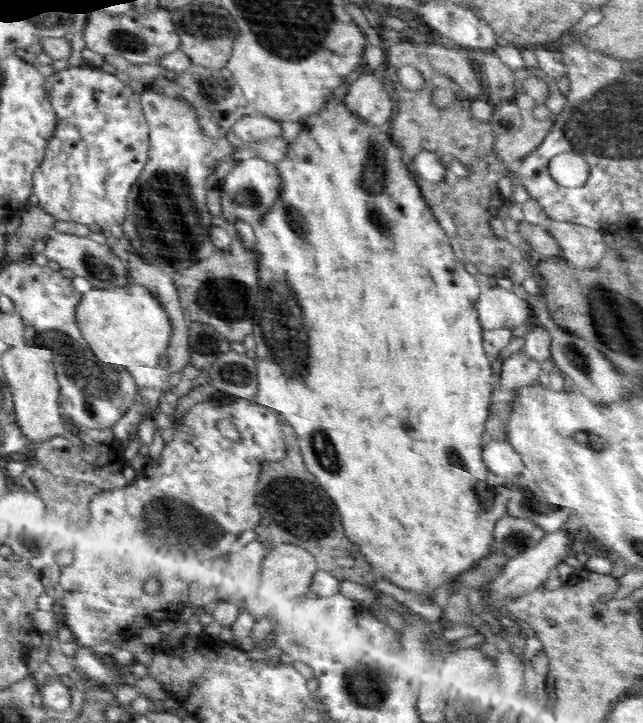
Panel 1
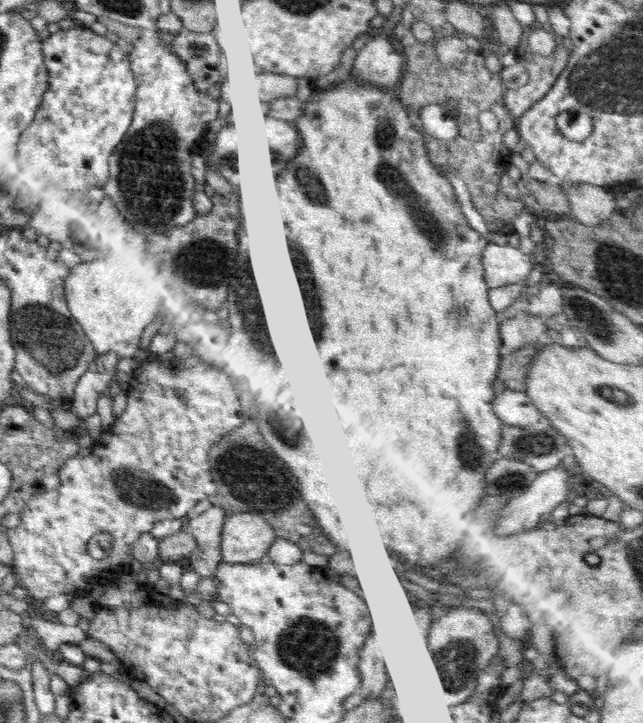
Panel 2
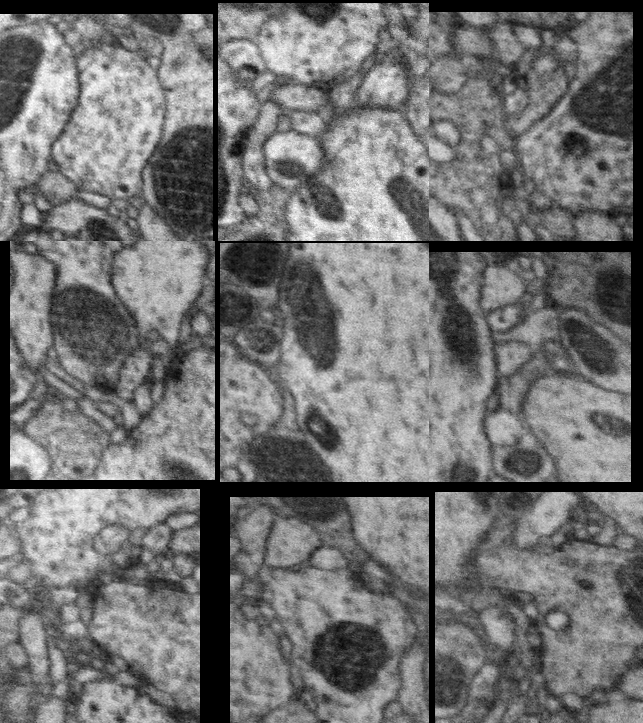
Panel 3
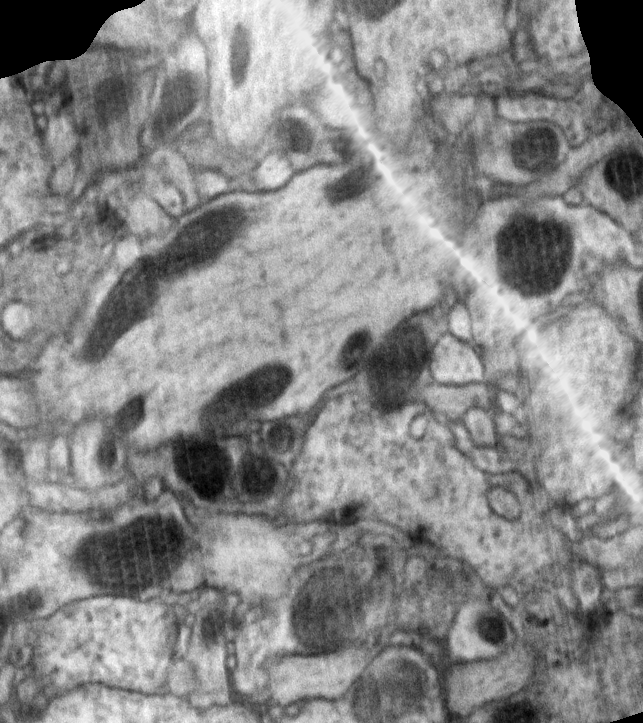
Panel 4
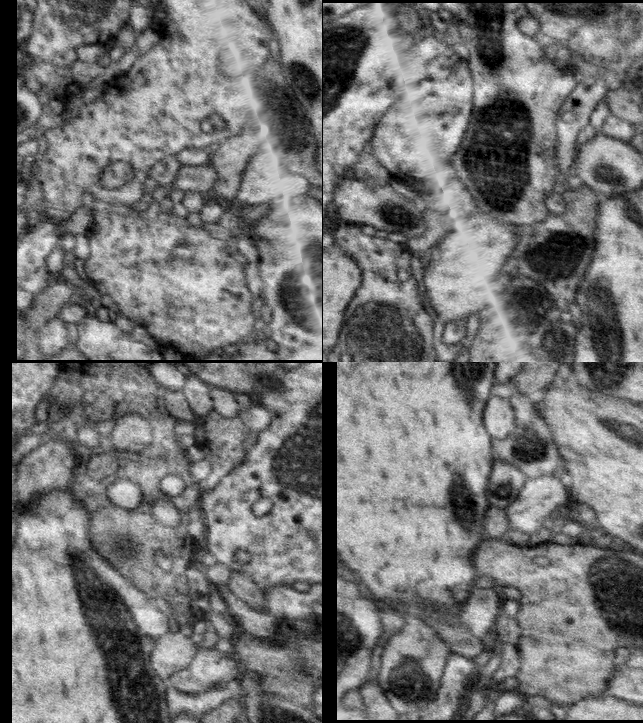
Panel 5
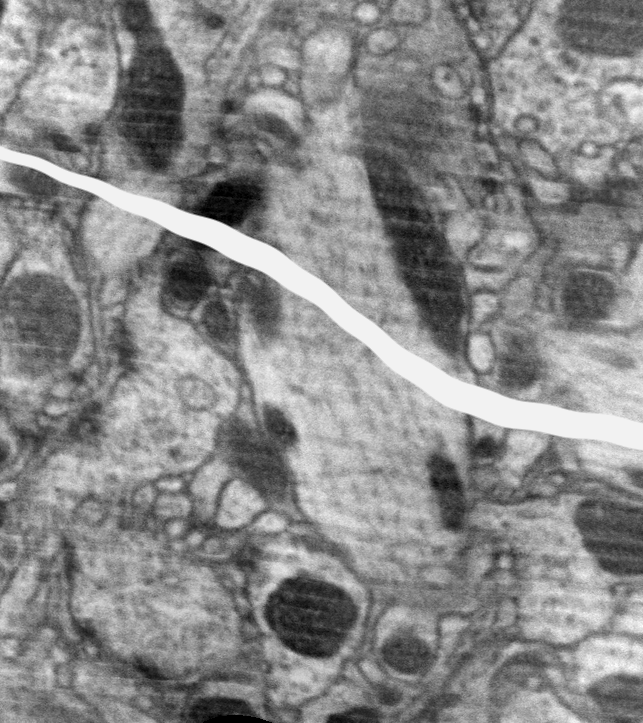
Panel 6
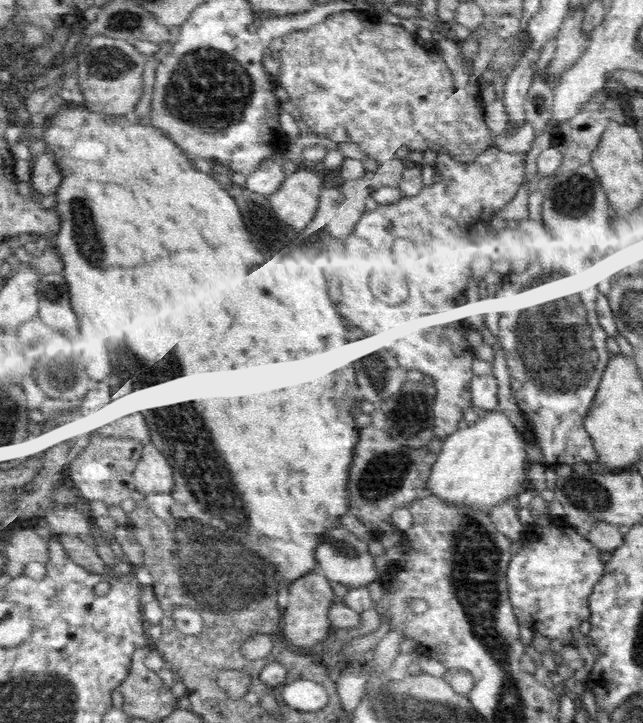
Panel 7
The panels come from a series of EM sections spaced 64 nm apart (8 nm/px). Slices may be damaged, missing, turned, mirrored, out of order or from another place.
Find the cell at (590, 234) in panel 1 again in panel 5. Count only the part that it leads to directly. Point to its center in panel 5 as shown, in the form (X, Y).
(286, 603)

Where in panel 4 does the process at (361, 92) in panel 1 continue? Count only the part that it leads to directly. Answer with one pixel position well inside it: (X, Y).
(8, 399)

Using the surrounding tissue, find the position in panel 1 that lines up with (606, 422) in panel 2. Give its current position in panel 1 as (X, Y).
(586, 470)

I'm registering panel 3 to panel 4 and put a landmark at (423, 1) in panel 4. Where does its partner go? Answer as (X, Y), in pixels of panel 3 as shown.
(617, 623)

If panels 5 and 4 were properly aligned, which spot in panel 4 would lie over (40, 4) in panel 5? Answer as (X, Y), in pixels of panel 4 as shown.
(370, 633)

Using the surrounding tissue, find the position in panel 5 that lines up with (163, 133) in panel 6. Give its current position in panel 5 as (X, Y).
(509, 174)

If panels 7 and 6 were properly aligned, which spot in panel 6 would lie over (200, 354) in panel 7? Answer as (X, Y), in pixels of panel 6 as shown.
(396, 322)

